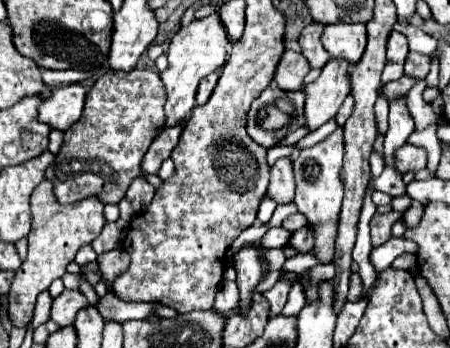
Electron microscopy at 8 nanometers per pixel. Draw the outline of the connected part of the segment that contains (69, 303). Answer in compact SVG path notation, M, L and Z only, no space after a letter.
M63 291L51 307L51 321L55 321L57 325L65 327L65 325L73 325L75 321L75 313L87 305L87 299L79 293L79 291Z

